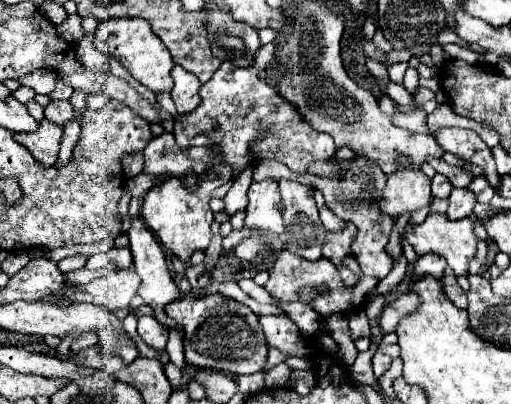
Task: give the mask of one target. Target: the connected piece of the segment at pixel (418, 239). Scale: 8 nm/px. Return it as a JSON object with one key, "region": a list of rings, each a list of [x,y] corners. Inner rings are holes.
{"region":[[[429,214],[423,220],[423,224],[411,224],[411,222],[407,222],[405,236],[407,236],[407,242],[413,246],[413,250],[419,256],[423,256],[423,254],[445,256],[445,260],[451,266],[451,270],[455,272],[455,276],[467,274],[467,262],[477,252],[477,238],[473,234],[473,222],[469,218],[449,220],[447,214]]]}

